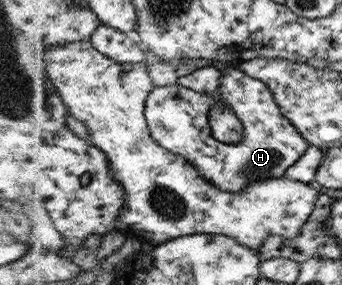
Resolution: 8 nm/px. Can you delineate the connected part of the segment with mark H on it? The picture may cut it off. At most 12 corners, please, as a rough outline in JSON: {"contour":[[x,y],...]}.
{"contour":[[239,66],[220,99],[245,139],[213,131],[215,97],[179,83],[146,105],[153,137],[237,193],[280,178],[309,141]]}

